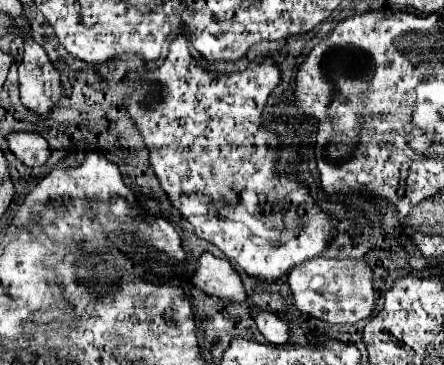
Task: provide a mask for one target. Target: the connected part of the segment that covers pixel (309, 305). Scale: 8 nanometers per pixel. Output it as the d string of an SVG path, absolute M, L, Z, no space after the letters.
M310 259L296 265L288 273L288 283L294 295L294 305L308 313L310 317L322 319L326 323L356 323L372 313L374 289L372 289L372 269L364 261L354 259Z

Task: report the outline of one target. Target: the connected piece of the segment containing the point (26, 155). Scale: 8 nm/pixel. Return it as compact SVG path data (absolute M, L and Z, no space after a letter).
M18 131L18 133L8 133L6 135L8 149L24 163L24 165L44 165L50 149L48 143L42 135L30 133L30 131Z

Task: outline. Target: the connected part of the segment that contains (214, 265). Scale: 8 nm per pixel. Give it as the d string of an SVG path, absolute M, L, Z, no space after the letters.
M204 253L198 259L198 271L196 277L192 277L192 283L206 295L218 297L224 303L248 301L248 293L238 271L226 259L218 259L210 253Z

